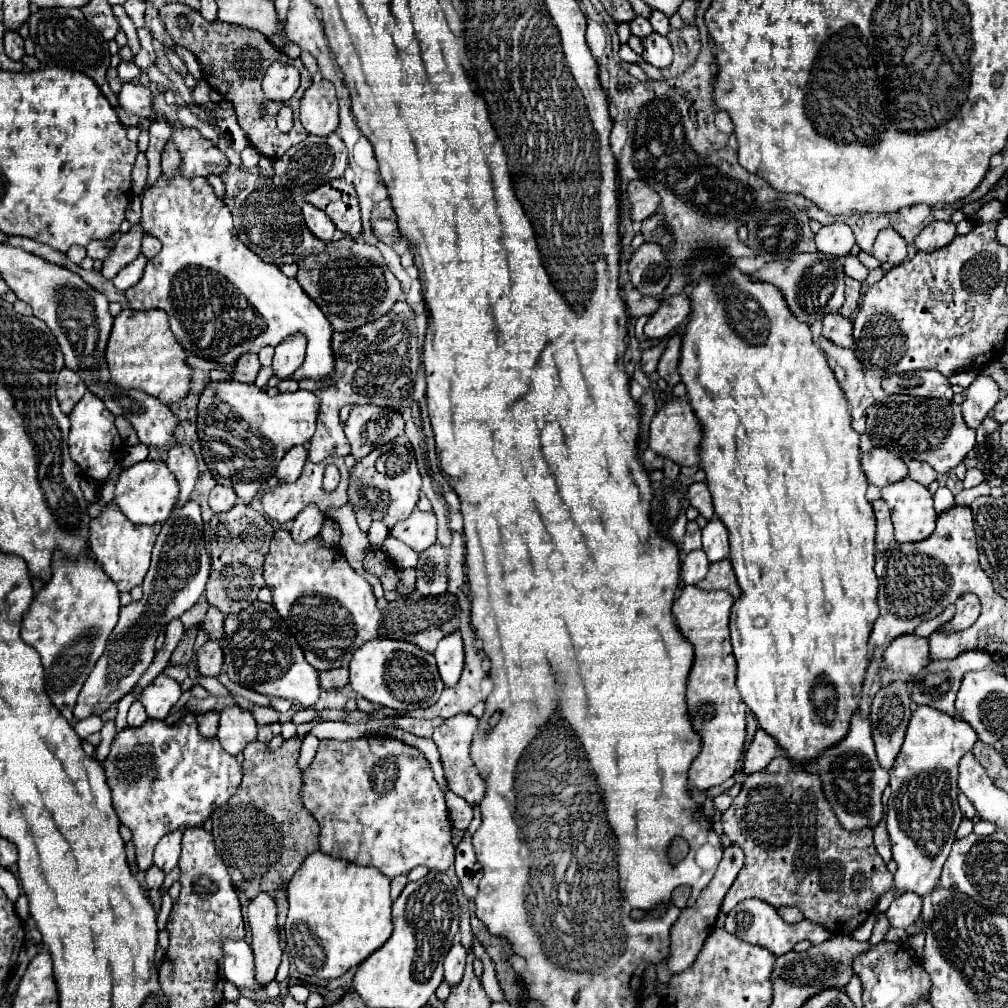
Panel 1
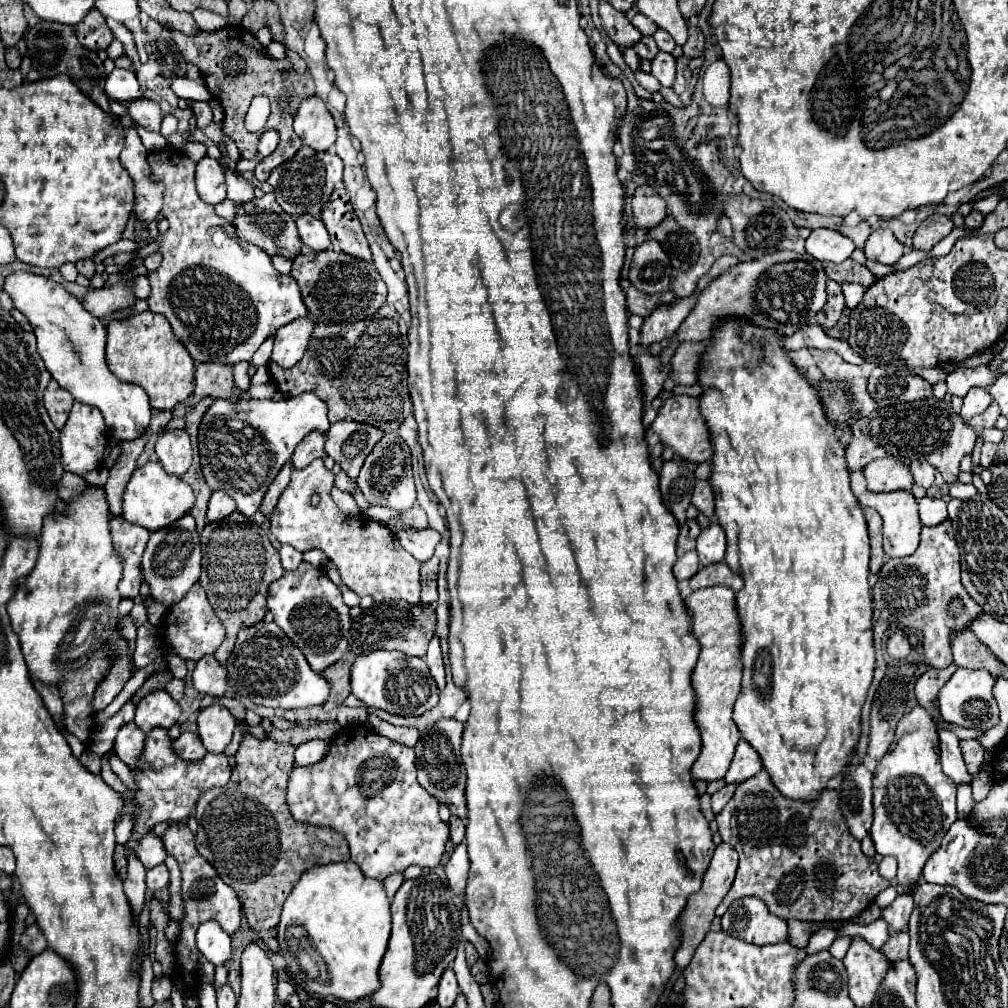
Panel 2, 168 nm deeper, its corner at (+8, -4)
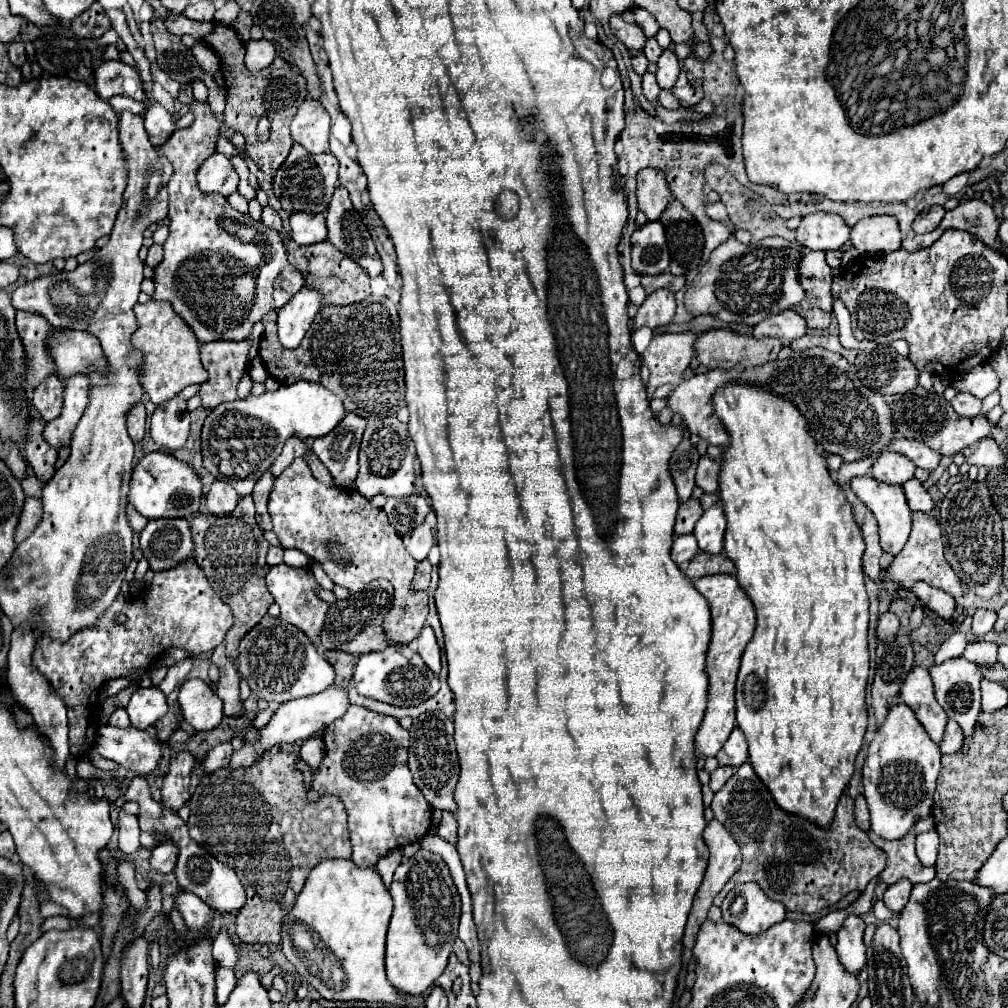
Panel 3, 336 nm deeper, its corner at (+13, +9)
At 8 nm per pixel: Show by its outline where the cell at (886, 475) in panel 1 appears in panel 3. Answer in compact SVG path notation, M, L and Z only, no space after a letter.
M881 452L875 464L871 466L873 478L887 482L887 484L903 484L913 478L915 464L907 460L907 456L897 454L897 452Z

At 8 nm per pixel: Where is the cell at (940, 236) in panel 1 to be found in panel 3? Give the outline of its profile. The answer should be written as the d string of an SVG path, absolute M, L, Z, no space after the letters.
M931 206L931 208L925 208L923 212L917 214L915 222L913 222L913 230L915 234L927 234L927 232L933 232L941 220L945 216L945 208L943 206Z

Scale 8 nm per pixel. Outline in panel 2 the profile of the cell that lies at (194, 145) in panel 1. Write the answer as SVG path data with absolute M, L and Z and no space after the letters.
M204 157L196 165L196 189L202 201L208 205L218 205L226 199L226 179L220 163L216 159Z

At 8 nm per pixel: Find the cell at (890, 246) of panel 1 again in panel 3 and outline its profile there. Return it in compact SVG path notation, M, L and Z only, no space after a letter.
M869 216L851 230L851 242L861 256L891 254L901 248L899 224L893 216Z

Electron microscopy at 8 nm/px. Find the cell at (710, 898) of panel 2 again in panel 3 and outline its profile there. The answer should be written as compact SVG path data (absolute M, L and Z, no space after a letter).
M711 820L711 822L707 824L703 838L705 838L705 844L707 844L707 848L709 848L709 860L707 860L707 868L705 868L703 882L701 882L697 894L695 894L693 908L691 908L691 912L689 912L689 920L687 920L687 926L685 926L685 934L683 934L683 940L681 940L685 948L693 948L695 938L697 938L697 932L699 932L699 926L707 920L707 912L709 912L709 908L711 908L711 904L713 904L715 894L727 884L727 880L729 880L729 878L739 870L739 866L741 866L741 850L739 850L739 846L737 846L737 842L729 836L729 832L727 832L717 820Z

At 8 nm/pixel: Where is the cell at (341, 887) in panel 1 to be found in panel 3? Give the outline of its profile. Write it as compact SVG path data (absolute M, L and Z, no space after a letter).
M327 858L321 860L307 876L303 890L297 894L293 908L283 920L281 950L319 994L327 1000L375 1000L403 1004L399 992L385 976L385 934L391 918L391 896L381 876L373 868L357 868L353 860Z

